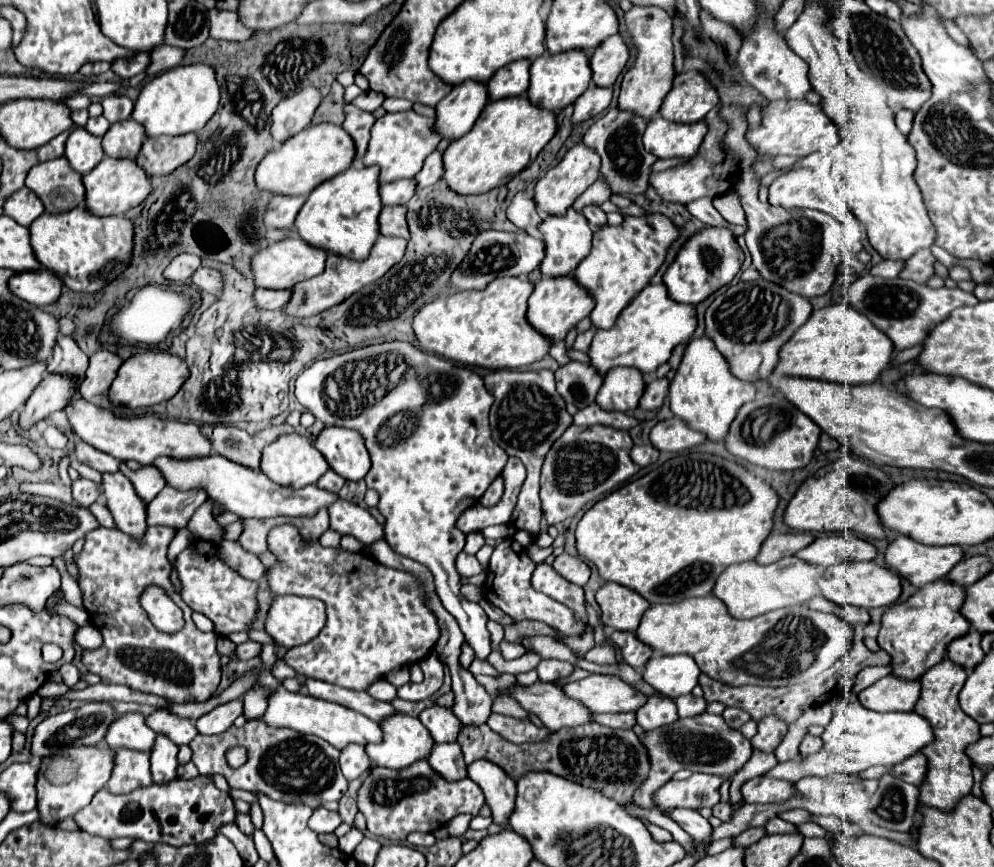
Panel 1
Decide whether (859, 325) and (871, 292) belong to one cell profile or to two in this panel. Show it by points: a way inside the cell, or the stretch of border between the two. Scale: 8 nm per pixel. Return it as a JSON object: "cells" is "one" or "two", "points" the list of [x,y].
{"cells":"two","points":[[843,303],[848,303],[860,314],[867,316],[868,320],[871,320],[872,324],[876,325],[876,328],[879,328],[885,335]]}

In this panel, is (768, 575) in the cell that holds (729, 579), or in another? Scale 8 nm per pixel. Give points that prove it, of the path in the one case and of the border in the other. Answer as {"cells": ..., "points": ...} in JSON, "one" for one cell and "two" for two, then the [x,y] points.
{"cells":"one","points":[[729,577]]}

